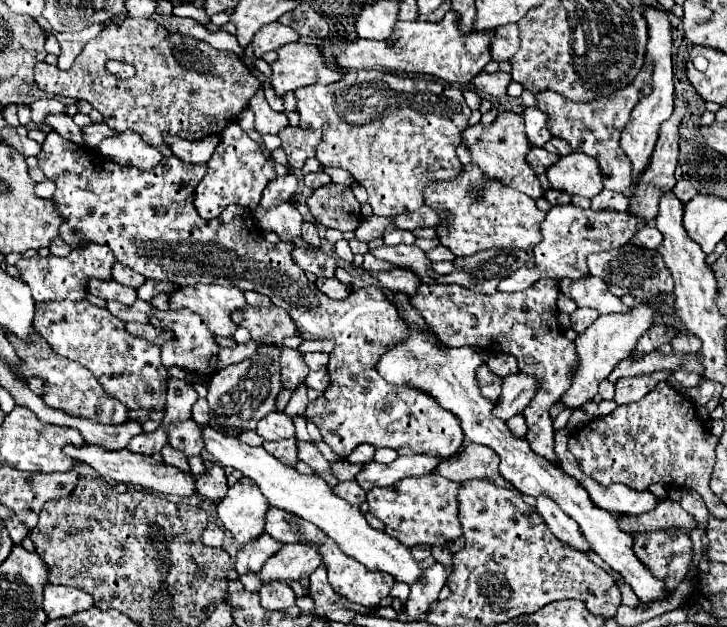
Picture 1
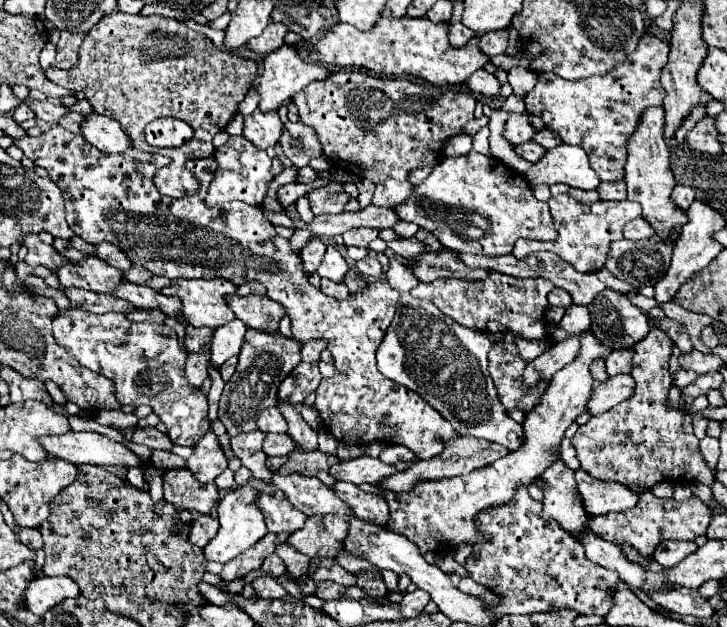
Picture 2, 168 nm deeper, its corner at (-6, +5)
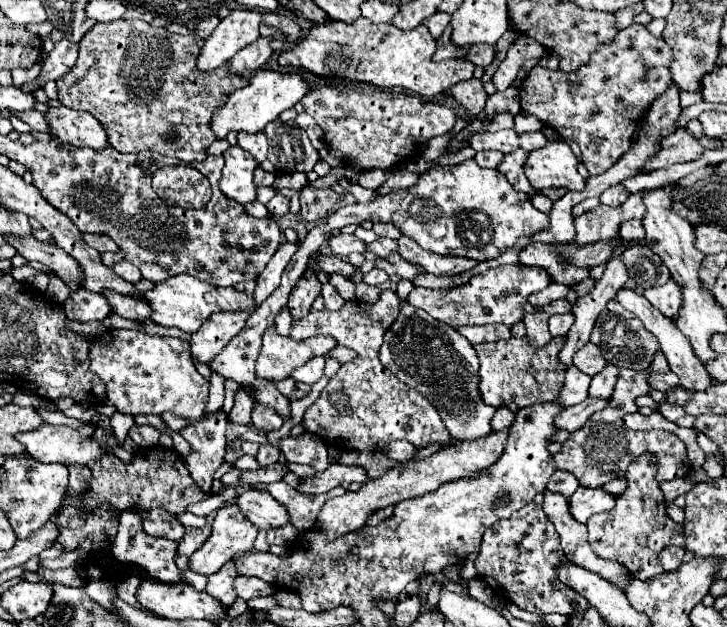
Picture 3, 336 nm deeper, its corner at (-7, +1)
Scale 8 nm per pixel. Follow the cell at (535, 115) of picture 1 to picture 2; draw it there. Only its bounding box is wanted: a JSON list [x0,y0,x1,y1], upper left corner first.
[502,113,536,147]

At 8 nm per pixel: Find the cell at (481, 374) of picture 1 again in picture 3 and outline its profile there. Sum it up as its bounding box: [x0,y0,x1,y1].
[475,337,565,407]

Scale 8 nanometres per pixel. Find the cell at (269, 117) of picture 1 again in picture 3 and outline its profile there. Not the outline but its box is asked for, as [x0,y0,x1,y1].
[237,133,269,163]

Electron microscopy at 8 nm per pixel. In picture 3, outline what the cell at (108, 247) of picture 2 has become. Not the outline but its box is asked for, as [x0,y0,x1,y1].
[83,233,119,253]

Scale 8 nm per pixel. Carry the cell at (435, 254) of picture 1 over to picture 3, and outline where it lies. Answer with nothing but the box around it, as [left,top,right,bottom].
[367,239,397,259]

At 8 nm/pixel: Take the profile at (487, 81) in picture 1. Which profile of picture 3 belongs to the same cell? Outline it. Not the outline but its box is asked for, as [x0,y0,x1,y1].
[451,79,489,117]

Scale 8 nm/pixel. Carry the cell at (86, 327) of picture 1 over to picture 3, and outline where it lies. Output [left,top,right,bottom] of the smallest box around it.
[91,329,209,421]

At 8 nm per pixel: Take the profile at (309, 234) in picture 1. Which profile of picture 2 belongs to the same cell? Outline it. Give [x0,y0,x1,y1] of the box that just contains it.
[302,239,326,277]

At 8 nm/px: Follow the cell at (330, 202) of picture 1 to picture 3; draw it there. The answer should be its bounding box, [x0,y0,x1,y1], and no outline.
[299,187,339,223]

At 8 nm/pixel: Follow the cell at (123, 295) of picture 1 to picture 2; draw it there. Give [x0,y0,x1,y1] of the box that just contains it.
[58,257,122,293]

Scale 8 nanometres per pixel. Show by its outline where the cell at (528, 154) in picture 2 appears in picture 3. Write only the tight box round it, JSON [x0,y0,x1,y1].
[497,149,535,195]

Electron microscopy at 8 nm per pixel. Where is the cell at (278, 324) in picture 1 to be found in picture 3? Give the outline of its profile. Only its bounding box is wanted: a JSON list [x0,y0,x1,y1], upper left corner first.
[207,287,257,313]

